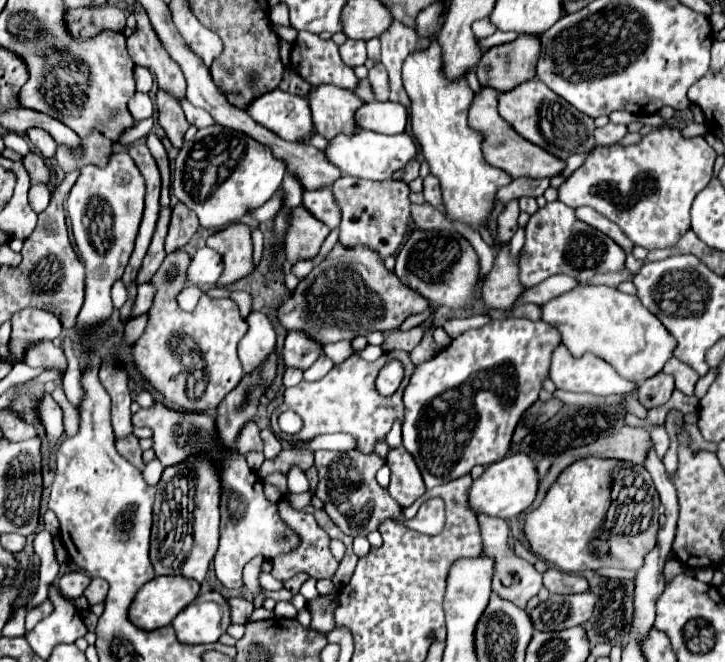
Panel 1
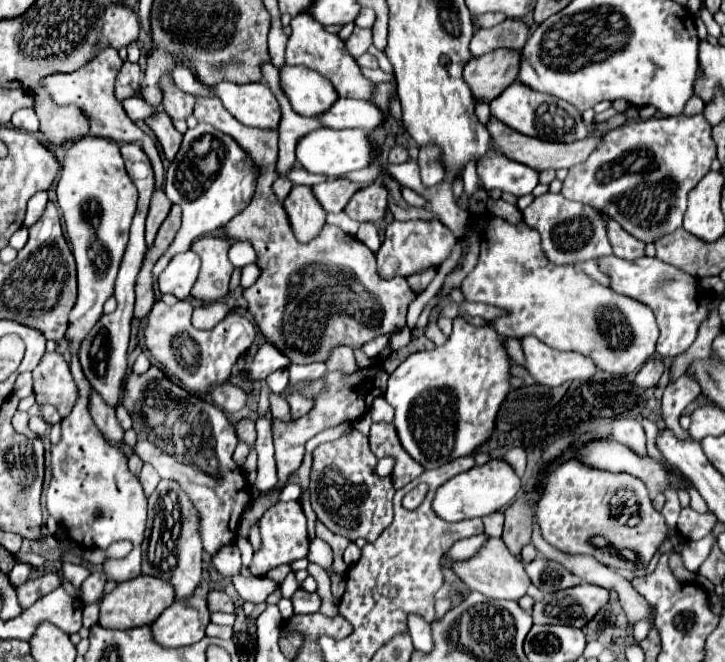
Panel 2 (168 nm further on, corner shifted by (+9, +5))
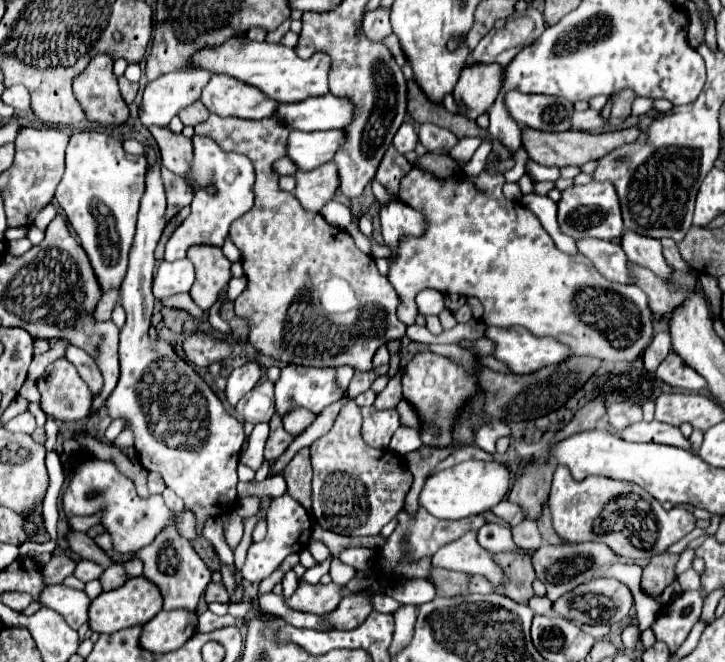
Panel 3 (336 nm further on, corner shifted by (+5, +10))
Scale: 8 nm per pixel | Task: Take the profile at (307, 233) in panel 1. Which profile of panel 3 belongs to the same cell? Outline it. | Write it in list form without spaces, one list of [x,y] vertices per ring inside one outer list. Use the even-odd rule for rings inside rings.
[[[330,162],[328,166],[320,166],[312,172],[298,170],[296,174],[296,188],[294,196],[308,212],[320,212],[336,194],[338,178],[336,178],[336,164]]]

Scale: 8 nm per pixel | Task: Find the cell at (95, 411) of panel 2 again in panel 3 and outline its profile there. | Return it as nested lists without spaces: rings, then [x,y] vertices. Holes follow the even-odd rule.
[[[68,346],[66,348],[66,358],[76,366],[78,374],[82,376],[82,380],[88,384],[90,392],[94,396],[98,396],[102,392],[102,386],[104,386],[104,380],[102,380],[102,374],[94,362],[94,358],[90,354],[86,354],[84,350],[76,348],[76,346]]]

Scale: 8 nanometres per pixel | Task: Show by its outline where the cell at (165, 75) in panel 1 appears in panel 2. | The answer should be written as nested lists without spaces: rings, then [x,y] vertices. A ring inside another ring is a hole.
[[[168,77],[162,79],[162,91],[164,91],[164,111],[176,121],[176,119],[188,119],[194,111],[194,95],[180,91]]]

